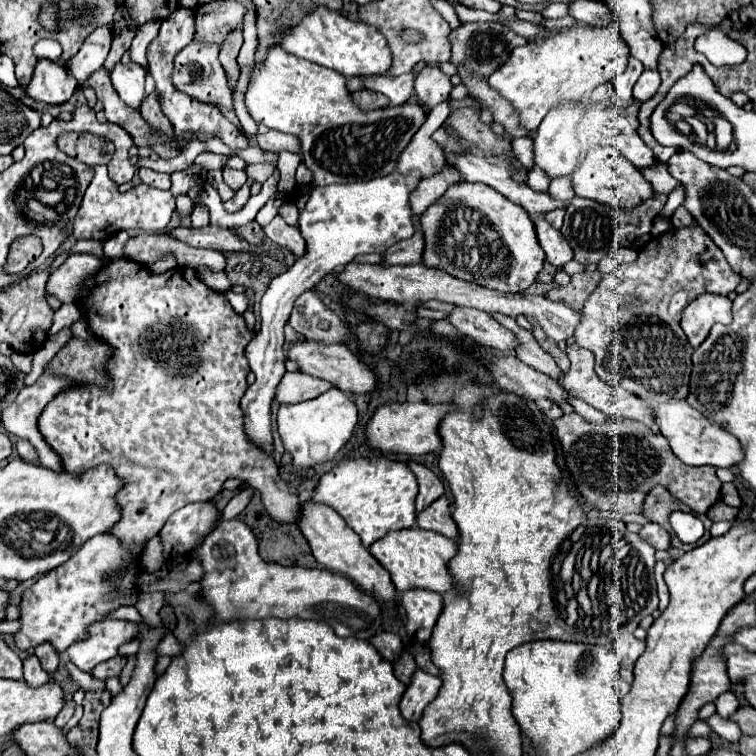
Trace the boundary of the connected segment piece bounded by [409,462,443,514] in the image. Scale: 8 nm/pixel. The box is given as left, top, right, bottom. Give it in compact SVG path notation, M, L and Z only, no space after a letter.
M411 462L409 468L415 472L419 482L419 496L417 496L417 514L419 514L427 508L427 504L433 504L433 500L443 496L443 482L437 478L435 472L431 472L425 466Z

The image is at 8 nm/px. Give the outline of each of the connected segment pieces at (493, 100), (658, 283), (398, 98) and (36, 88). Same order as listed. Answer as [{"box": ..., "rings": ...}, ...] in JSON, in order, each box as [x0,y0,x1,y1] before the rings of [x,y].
[{"box":[449,22,531,138],"rings":[[[499,22],[461,24],[455,32],[451,32],[449,40],[451,40],[451,46],[453,46],[451,62],[459,68],[459,76],[463,80],[463,84],[467,86],[469,96],[471,98],[479,98],[479,100],[483,100],[487,104],[487,108],[493,112],[495,122],[505,128],[509,138],[531,138],[531,132],[521,132],[521,128],[517,128],[517,112],[513,112],[513,104],[509,104],[509,100],[505,100],[487,82],[487,78],[501,66],[501,62],[509,58],[511,50],[517,48],[517,46],[527,44],[527,40],[523,36],[511,32],[509,28],[505,28]]]},{"box":[575,226,741,402],"rings":[[[701,226],[663,232],[661,236],[655,236],[641,246],[637,262],[619,264],[615,272],[603,276],[601,284],[585,302],[581,322],[575,330],[575,340],[581,348],[587,348],[595,354],[595,372],[605,384],[619,386],[639,398],[653,402],[663,402],[667,398],[685,400],[689,394],[693,348],[689,346],[687,336],[679,326],[681,312],[701,294],[731,294],[739,282],[741,274],[729,266],[723,252],[709,236],[705,236]]]},{"box":[363,70,415,104],"rings":[[[411,70],[409,74],[403,74],[403,76],[397,76],[397,78],[365,76],[363,86],[385,94],[391,100],[391,104],[403,104],[413,94],[413,80],[415,80],[415,72]]]},{"box":[25,60,77,104],"rings":[[[39,60],[35,74],[25,88],[27,94],[33,100],[39,100],[43,104],[65,104],[77,88],[75,76],[51,60]]]}]

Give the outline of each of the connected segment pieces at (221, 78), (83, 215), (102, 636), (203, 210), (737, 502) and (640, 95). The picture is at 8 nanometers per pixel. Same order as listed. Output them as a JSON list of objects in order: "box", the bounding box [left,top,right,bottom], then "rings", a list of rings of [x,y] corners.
[{"box":[171,42,233,108],"rings":[[[191,42],[185,46],[181,54],[175,56],[175,66],[171,74],[171,82],[177,90],[193,96],[195,100],[201,100],[205,104],[217,104],[217,106],[227,106],[233,108],[233,98],[231,90],[227,88],[227,78],[225,70],[217,58],[219,46],[217,44],[205,44],[205,42]]]},{"box":[73,166,175,240],"rings":[[[95,166],[95,176],[85,192],[83,204],[73,224],[73,236],[77,240],[93,238],[107,240],[121,230],[145,230],[145,232],[163,232],[175,212],[175,198],[167,190],[157,190],[147,184],[133,186],[129,192],[119,192],[119,186],[107,176],[105,166]]]},{"box":[67,620,139,672],"rings":[[[103,620],[103,622],[99,622],[99,624],[93,624],[93,626],[89,628],[89,638],[83,640],[83,642],[73,644],[73,646],[69,648],[69,652],[67,652],[67,656],[69,656],[69,660],[71,660],[79,670],[91,672],[91,670],[95,668],[95,664],[101,664],[101,662],[113,658],[113,656],[117,654],[117,648],[119,648],[121,644],[125,644],[125,642],[137,638],[137,636],[139,636],[139,626],[137,626],[137,624],[131,624],[131,622],[127,622],[127,620]]]},{"box":[191,206,209,228],"rings":[[[195,206],[193,214],[191,214],[191,222],[193,228],[203,228],[209,224],[209,208],[207,206]]]},{"box":[721,484,743,508],"rings":[[[723,484],[721,494],[723,494],[723,498],[721,498],[721,500],[723,500],[725,504],[735,506],[735,508],[741,508],[741,506],[743,506],[743,502],[741,502],[741,498],[739,498],[739,492],[737,492],[735,484]]]},{"box":[633,70,661,104],"rings":[[[643,70],[643,74],[639,76],[635,88],[633,88],[633,98],[639,100],[641,104],[647,102],[659,88],[661,84],[661,76],[657,70]]]}]

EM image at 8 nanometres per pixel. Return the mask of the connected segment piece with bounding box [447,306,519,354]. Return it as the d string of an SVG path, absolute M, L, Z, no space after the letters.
M457 306L447 318L463 336L475 340L485 348L497 348L509 354L515 354L519 340L517 336L503 328L497 320L493 320L487 312L477 308L463 308Z

